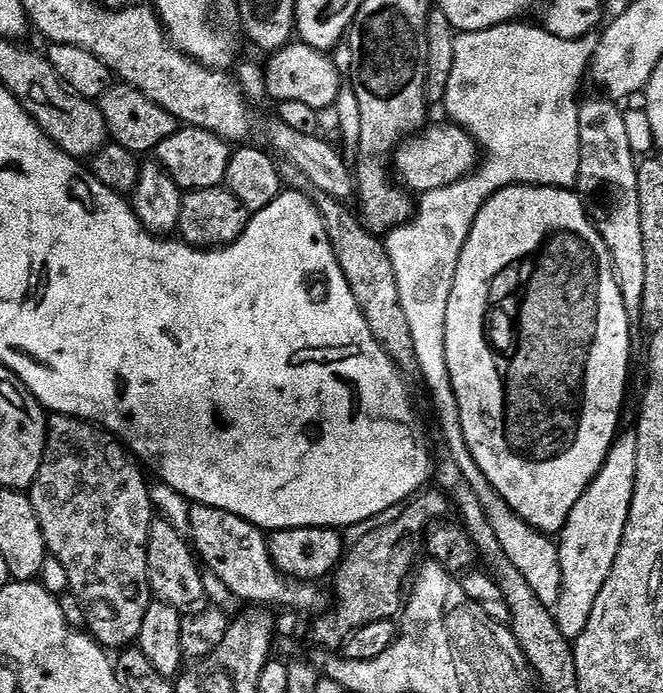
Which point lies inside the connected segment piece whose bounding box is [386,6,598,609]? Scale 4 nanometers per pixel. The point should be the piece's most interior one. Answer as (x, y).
(512, 88)

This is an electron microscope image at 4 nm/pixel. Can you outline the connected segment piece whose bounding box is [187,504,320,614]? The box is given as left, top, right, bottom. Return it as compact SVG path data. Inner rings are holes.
M192 504L187 531L192 532L190 544L199 563L222 578L222 582L226 582L226 590L230 590L237 601L245 600L248 606L271 606L276 610L291 610L299 614L317 611L320 592L316 588L319 587L307 580L285 578L272 560L268 549L269 537L250 522L238 518L238 514L205 504Z

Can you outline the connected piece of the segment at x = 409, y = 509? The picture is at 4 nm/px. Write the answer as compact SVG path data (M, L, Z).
M421 491L407 501L402 514L390 526L371 531L344 552L331 577L332 592L336 595L332 612L325 616L317 615L312 624L312 640L318 647L339 649L362 626L399 617L406 599L406 585L418 564L416 555L425 551L424 533L428 525L443 521L448 516L448 508L450 512L450 504L444 501L446 496L443 491L428 491Z

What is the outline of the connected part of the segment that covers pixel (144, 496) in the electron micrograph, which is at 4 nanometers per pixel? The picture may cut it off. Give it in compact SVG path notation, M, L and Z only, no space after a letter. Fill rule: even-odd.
M48 416L48 441L44 447L42 466L38 470L38 478L32 484L30 495L32 505L38 514L38 522L42 526L44 541L48 547L50 556L57 559L66 570L69 579L71 595L77 596L83 602L88 614L87 631L91 633L97 644L105 650L123 650L133 642L139 641L142 630L142 620L146 610L154 601L152 587L148 581L148 535L152 529L154 509L149 481L144 481L145 469L141 467L135 456L124 447L117 437L109 434L105 429L88 423L87 420L76 420L73 416Z

